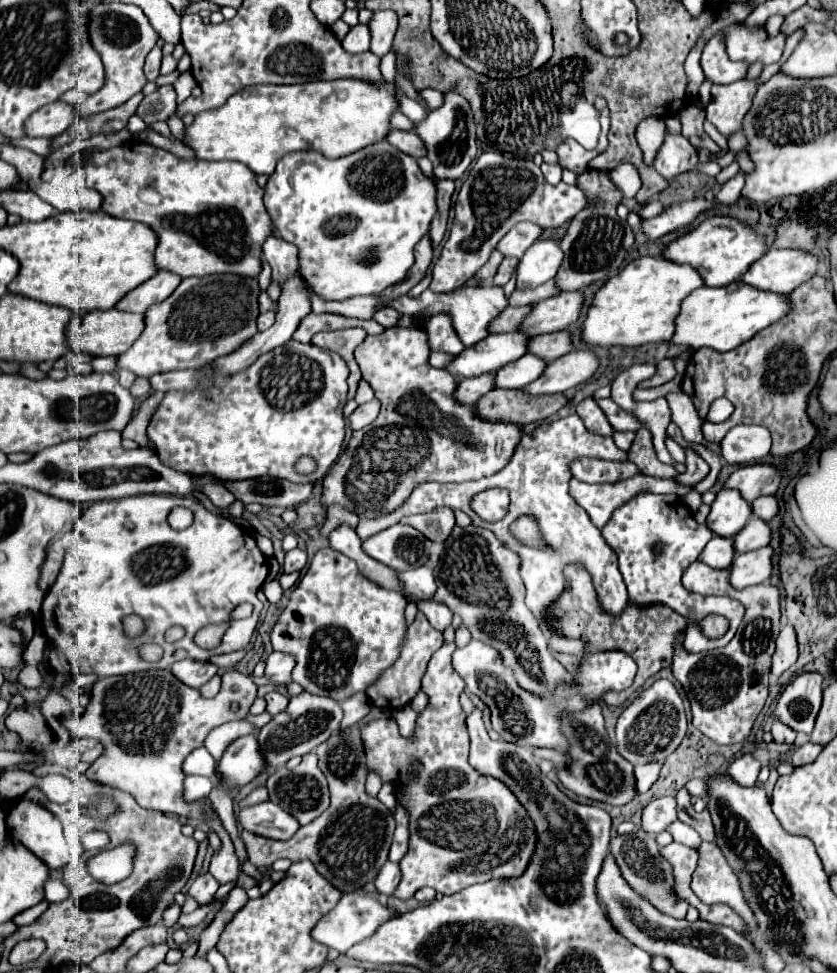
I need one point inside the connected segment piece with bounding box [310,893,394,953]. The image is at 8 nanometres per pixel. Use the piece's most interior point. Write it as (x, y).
(356, 917)

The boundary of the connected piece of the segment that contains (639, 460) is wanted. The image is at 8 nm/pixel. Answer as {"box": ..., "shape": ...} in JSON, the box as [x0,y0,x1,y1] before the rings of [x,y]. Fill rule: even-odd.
{"box":[628,431,678,477],"shape":[[[638,431],[636,439],[628,451],[628,459],[640,469],[644,475],[654,475],[654,477],[678,477],[678,471],[672,465],[664,465],[658,461],[654,455],[654,445],[650,439],[650,431]]]}

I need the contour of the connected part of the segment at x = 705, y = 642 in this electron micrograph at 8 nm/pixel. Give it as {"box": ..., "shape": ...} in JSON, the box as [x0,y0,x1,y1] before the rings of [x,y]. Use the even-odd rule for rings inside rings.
{"box":[602,493,744,653],"shape":[[[642,493],[632,501],[628,501],[624,507],[620,507],[618,511],[614,511],[612,519],[602,529],[602,535],[618,555],[620,573],[628,587],[628,595],[634,603],[638,605],[662,603],[687,618],[689,626],[685,633],[684,647],[688,651],[696,653],[724,647],[734,637],[744,617],[742,603],[730,597],[702,597],[686,591],[680,583],[684,567],[696,561],[698,555],[704,551],[706,543],[714,537],[714,533],[706,525],[698,525],[694,521],[692,511],[686,507],[682,499],[678,499],[676,495]],[[656,543],[662,543],[662,553],[654,553]],[[712,613],[724,615],[730,621],[730,627],[726,635],[722,635],[722,639],[706,639],[706,635],[702,635],[702,631],[699,631],[700,628],[695,623]]]}

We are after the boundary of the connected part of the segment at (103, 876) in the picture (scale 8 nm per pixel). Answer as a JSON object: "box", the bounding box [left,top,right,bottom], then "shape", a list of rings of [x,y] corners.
{"box":[88,843,136,883],"shape":[[[122,843],[114,849],[104,849],[88,859],[88,873],[100,883],[118,883],[126,879],[134,869],[136,847],[132,843]]]}

